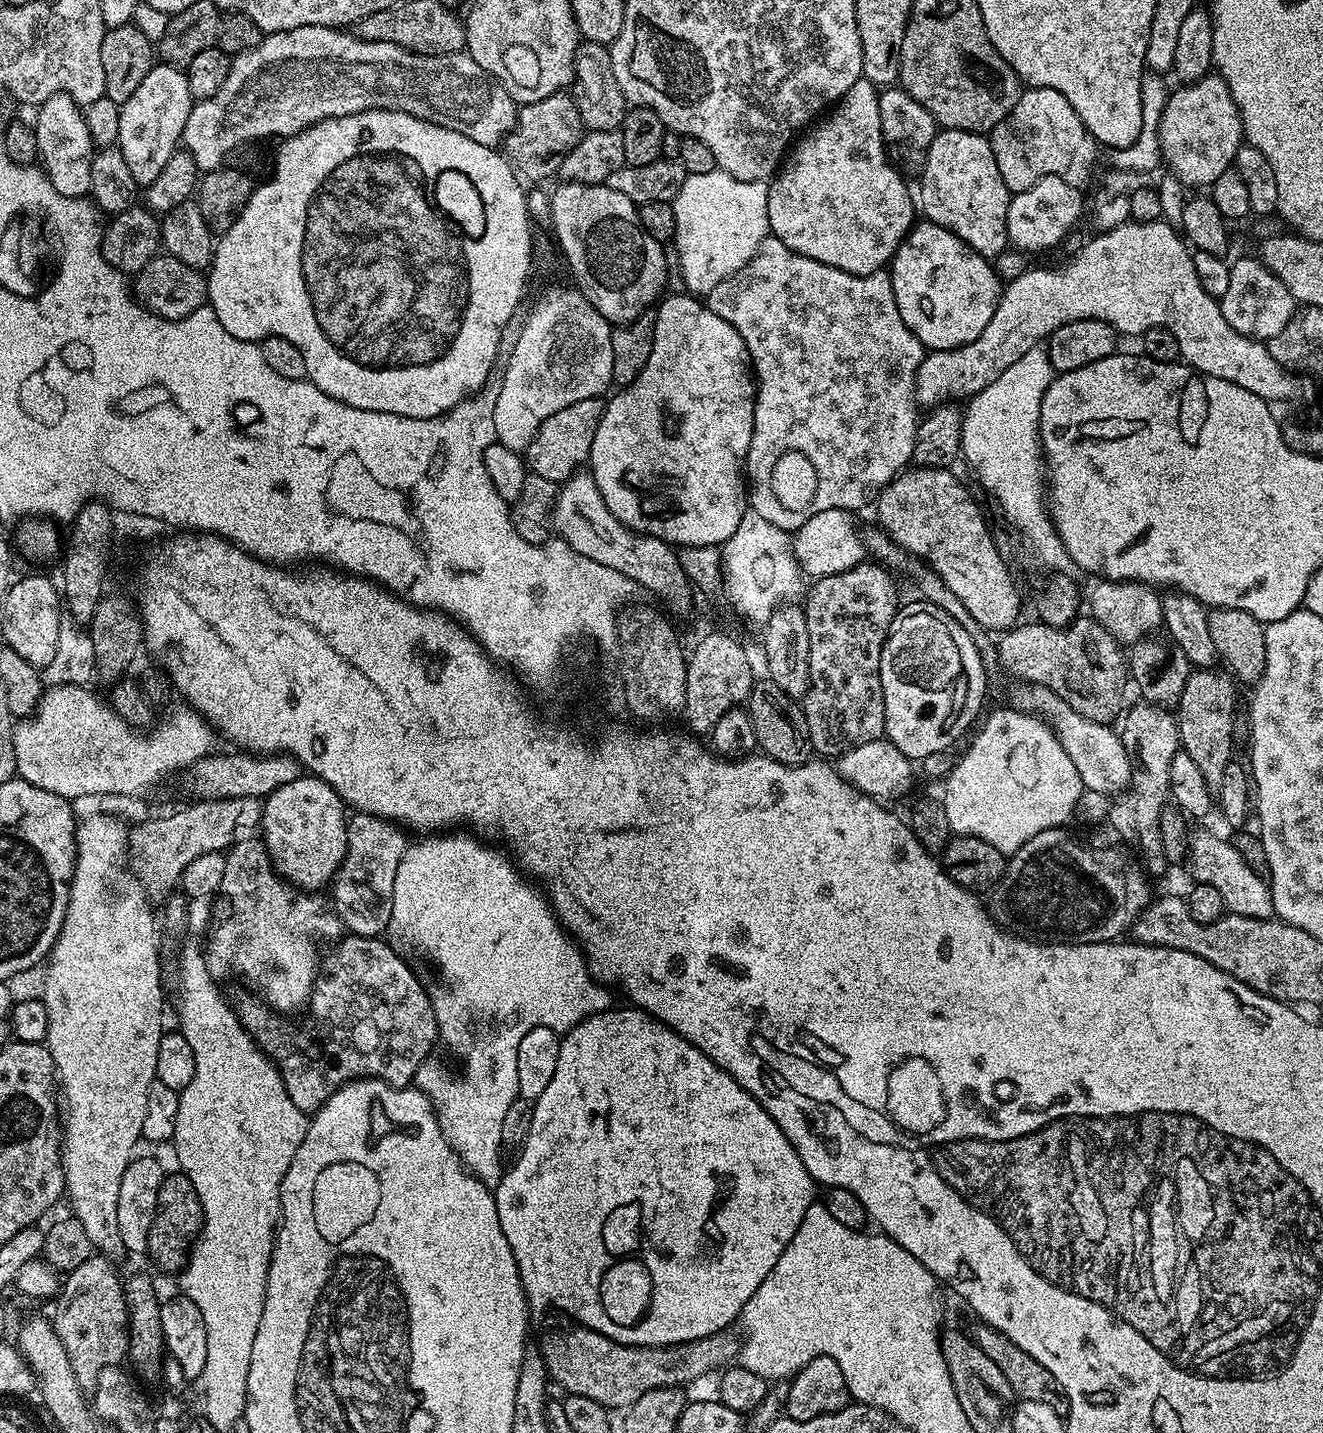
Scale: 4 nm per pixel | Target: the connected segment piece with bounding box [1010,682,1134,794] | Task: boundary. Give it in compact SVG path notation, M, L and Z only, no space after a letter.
M1020 682L1015 686L1017 688L1012 692L1011 707L1018 712L1035 714L1046 721L1058 738L1062 750L1066 750L1066 754L1074 762L1085 789L1120 794L1128 788L1132 782L1134 760L1120 740L1120 732L1116 728L1114 730L1107 723L1078 714L1078 710L1074 710L1070 702L1062 702L1062 698L1058 698L1058 694L1054 694L1054 690L1046 686L1027 682Z

